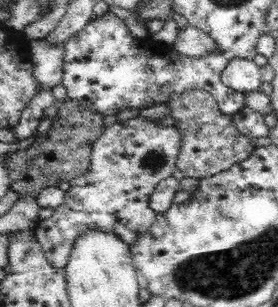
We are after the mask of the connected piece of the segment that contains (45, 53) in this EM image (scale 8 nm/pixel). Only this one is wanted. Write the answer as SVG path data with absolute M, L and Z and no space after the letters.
M45 39L32 44L31 62L38 89L52 89L62 83L64 47L65 44L51 46Z

